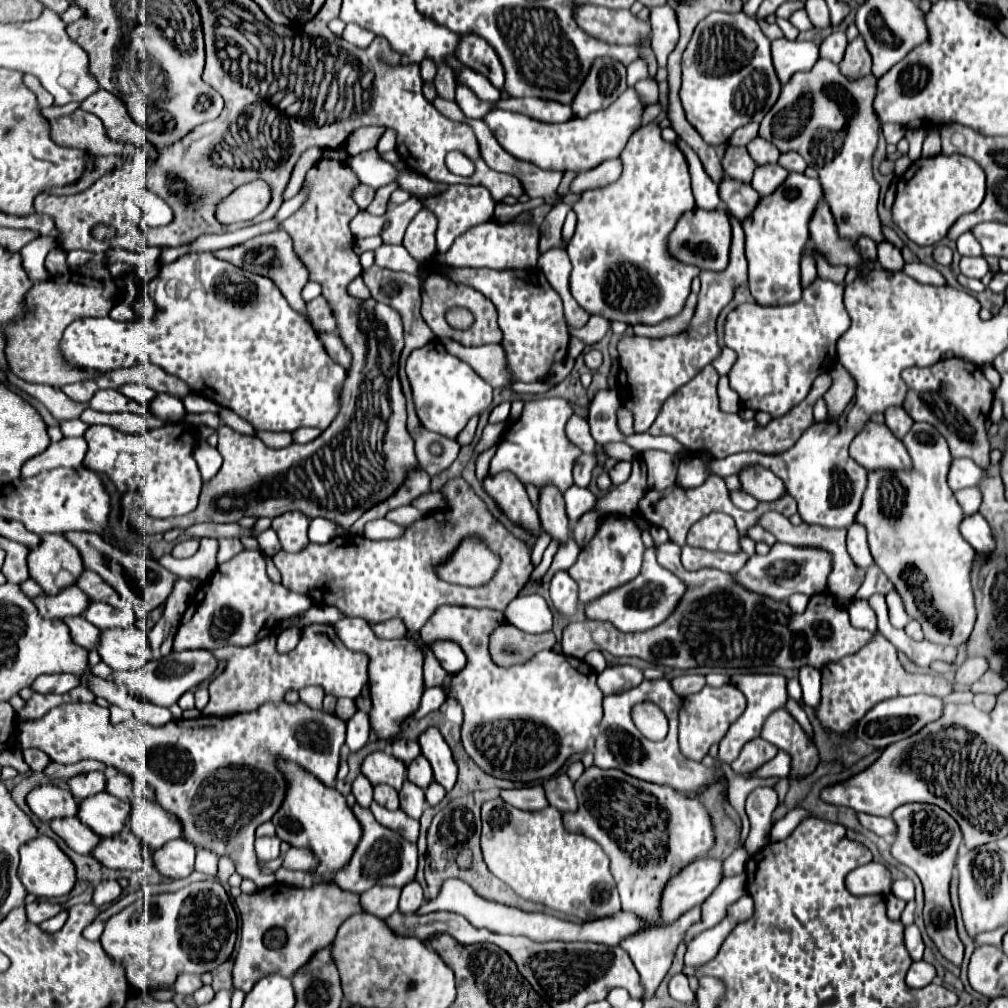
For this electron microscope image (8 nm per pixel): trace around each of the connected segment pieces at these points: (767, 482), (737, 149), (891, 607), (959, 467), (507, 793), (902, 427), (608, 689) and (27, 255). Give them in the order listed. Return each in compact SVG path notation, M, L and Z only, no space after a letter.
M750 466L740 472L744 492L758 498L758 502L774 502L786 494L784 482L762 466Z
M728 146L722 166L724 166L724 172L728 178L744 182L744 184L752 182L752 174L756 170L756 162L752 162L752 158L744 146Z
M890 590L890 592L886 594L886 602L888 602L888 612L890 612L890 622L892 622L892 626L904 628L904 626L910 622L910 618L908 618L908 614L906 614L906 610L904 610L904 604L902 604L898 592L896 592L896 590Z
M952 460L950 466L950 474L948 474L948 484L950 488L962 490L962 488L970 488L970 486L978 486L980 480L984 478L984 470L980 470L980 466L976 466L972 460Z
M542 786L520 788L520 790L502 790L502 798L504 798L504 802L508 802L520 810L544 810L548 806Z
M898 406L888 408L888 410L884 412L884 416L886 416L886 426L892 430L892 434L894 434L898 440L902 440L904 434L908 434L908 430L910 430L912 424L914 424L914 420L906 414L906 410L904 410L904 408L898 408Z
M610 666L602 674L598 674L598 686L604 694L618 694L622 690L630 690L644 682L644 674L636 666Z
M40 236L40 238L34 238L32 242L28 242L22 250L20 250L20 256L22 256L22 264L24 268L36 278L36 280L46 280L48 278L48 272L44 268L44 258L48 256L48 252L52 248L56 248L58 242L52 238L52 236Z

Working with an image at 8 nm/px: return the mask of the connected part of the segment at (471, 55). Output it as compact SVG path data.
M464 34L456 50L456 58L464 66L484 74L498 90L504 90L504 70L500 58L484 38L476 34Z

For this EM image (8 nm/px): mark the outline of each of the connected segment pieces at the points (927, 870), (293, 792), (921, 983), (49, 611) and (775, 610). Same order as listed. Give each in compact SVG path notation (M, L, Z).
M924 802L904 804L904 806L896 808L892 812L892 820L896 822L896 838L890 846L890 852L900 864L912 868L924 886L926 932L932 938L932 942L936 944L936 948L940 950L940 954L946 960L950 960L952 964L960 966L962 956L964 956L964 944L960 942L958 932L956 932L954 910L952 910L950 894L948 894L952 868L954 868L954 860L956 860L956 850L962 842L960 826L942 808L938 808L934 804L924 804Z
M280 762L280 770L288 778L288 792L282 808L272 818L276 834L290 846L312 850L320 864L320 870L316 872L276 870L276 880L296 888L312 888L314 884L320 882L334 882L336 872L348 866L352 854L356 852L356 846L362 838L362 826L358 818L352 814L352 808L346 804L346 798L336 788L324 786L320 780L316 780L312 774L304 772L300 766L292 762Z
M920 960L920 962L912 962L908 974L906 974L906 984L910 988L924 988L928 986L936 976L936 970L932 964Z
M68 586L58 596L42 594L34 598L38 612L44 618L54 618L54 620L64 620L68 616L82 616L84 610L88 610L88 602L90 598L78 586Z
M674 542L660 544L656 548L656 556L660 566L680 576L688 586L688 594L682 598L674 614L652 630L632 634L622 634L616 626L602 620L572 622L564 628L564 654L582 660L590 650L606 650L612 656L638 656L654 664L682 670L696 666L750 668L764 664L790 670L798 670L802 666L822 670L828 662L836 662L858 652L852 638L868 638L870 642L874 636L868 630L852 628L848 612L836 604L832 594L812 596L806 612L794 616L788 604L750 594L734 584L730 574L710 568L700 568L698 572L684 570L680 564L680 546Z

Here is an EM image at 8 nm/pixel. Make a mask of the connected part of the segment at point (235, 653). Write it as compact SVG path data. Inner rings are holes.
M310 624L310 626L302 628L302 638L300 638L298 646L288 654L276 652L275 634L262 638L260 642L254 642L252 646L242 646L242 648L240 646L222 646L222 648L212 650L212 654L218 662L226 662L226 666L220 674L216 674L212 678L212 686L208 688L212 698L210 698L208 706L202 710L204 716L226 716L226 714L236 714L236 712L250 712L266 702L282 702L286 692L290 692L290 690L298 692L304 686L312 686L312 684L322 686L326 694L332 694L336 698L346 696L346 698L354 700L354 698L358 698L360 688L366 682L366 668L368 668L368 656L364 652L348 650L344 646L344 642L340 642L334 628L326 626L326 624Z

